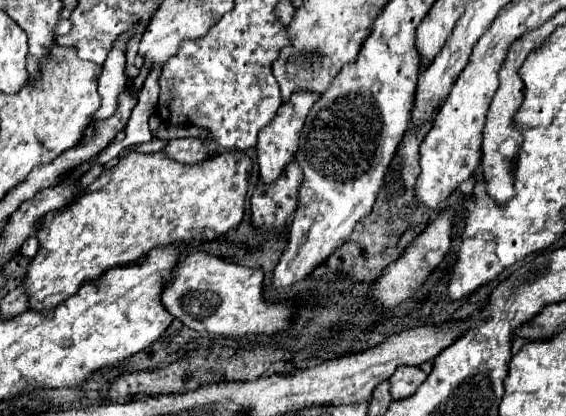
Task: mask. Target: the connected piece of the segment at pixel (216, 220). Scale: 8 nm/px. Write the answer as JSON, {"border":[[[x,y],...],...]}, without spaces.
{"border":[[[130,151],[116,167],[102,171],[74,203],[46,215],[38,231],[40,251],[24,279],[30,307],[48,311],[74,295],[84,281],[98,279],[106,269],[130,265],[152,247],[226,235],[244,217],[248,171],[252,159],[242,151],[226,151],[194,165],[172,161],[164,151]]]}

